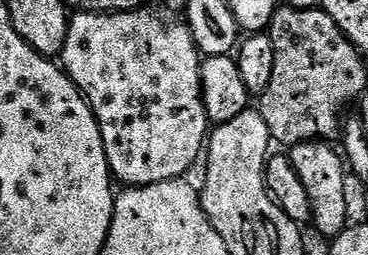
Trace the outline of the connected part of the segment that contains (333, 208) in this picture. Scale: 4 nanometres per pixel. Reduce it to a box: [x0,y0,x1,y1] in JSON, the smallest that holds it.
[288,141,351,239]

